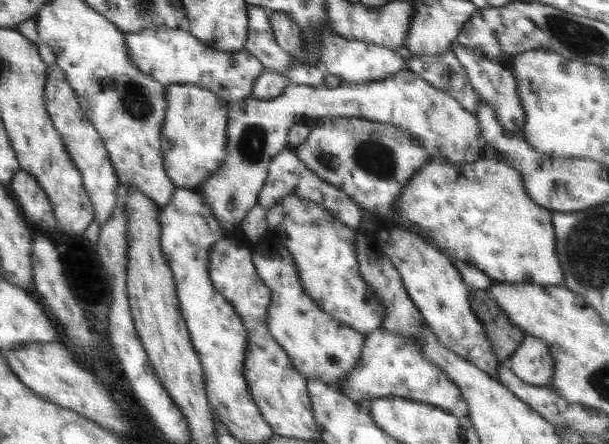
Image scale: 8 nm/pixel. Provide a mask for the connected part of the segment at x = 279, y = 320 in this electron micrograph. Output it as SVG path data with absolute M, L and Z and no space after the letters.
M251 245L252 262L260 279L270 288L271 301L266 325L274 339L284 348L292 365L308 380L320 380L330 386L342 385L348 373L358 365L367 334L334 319L304 292L292 254L282 251L269 255L264 245Z

